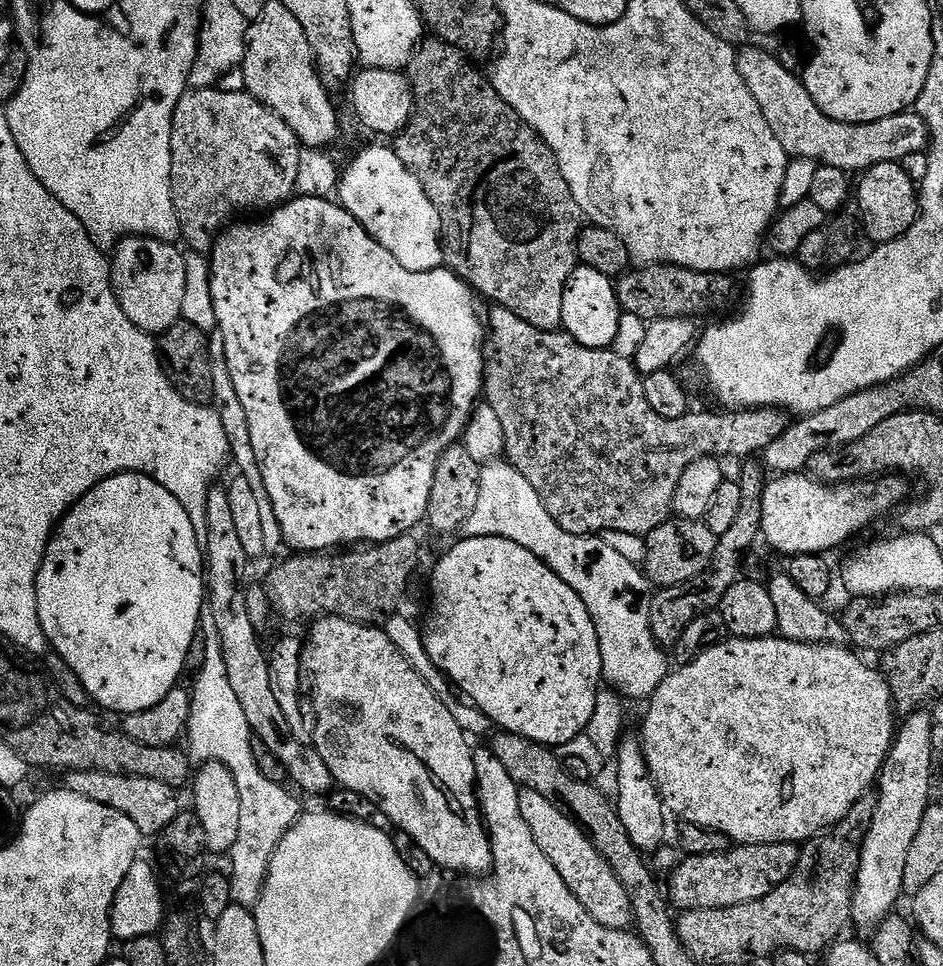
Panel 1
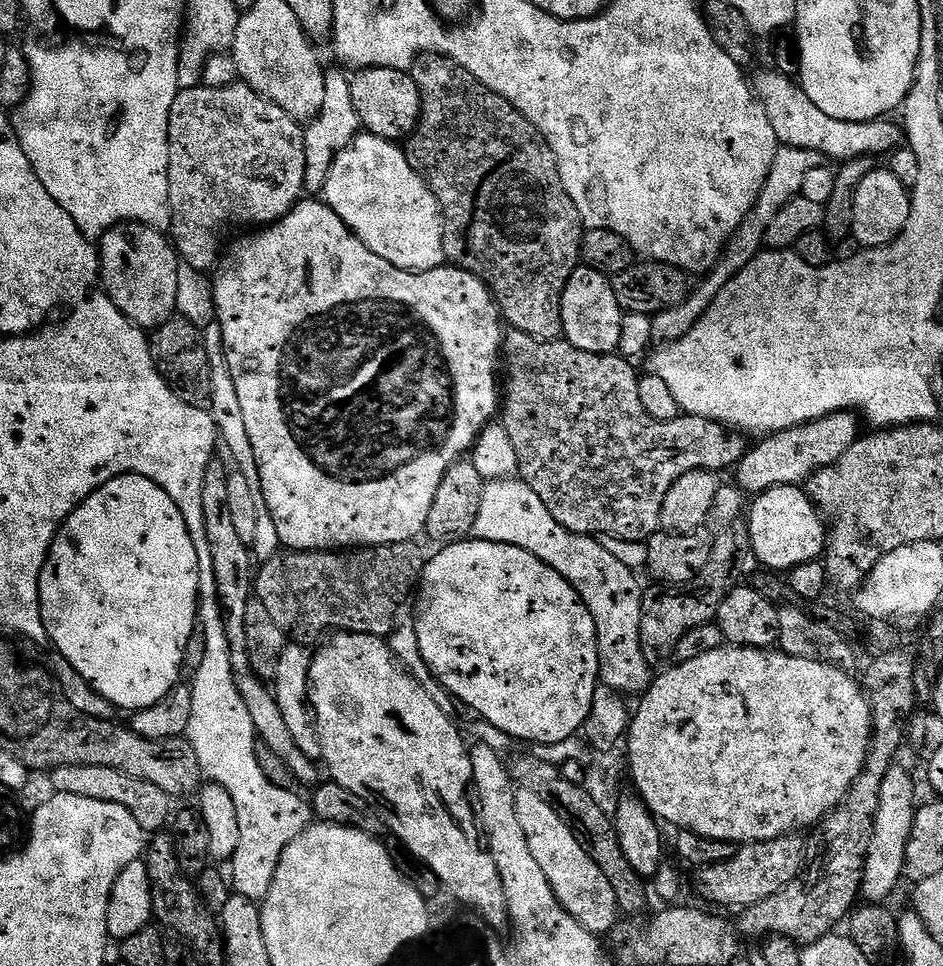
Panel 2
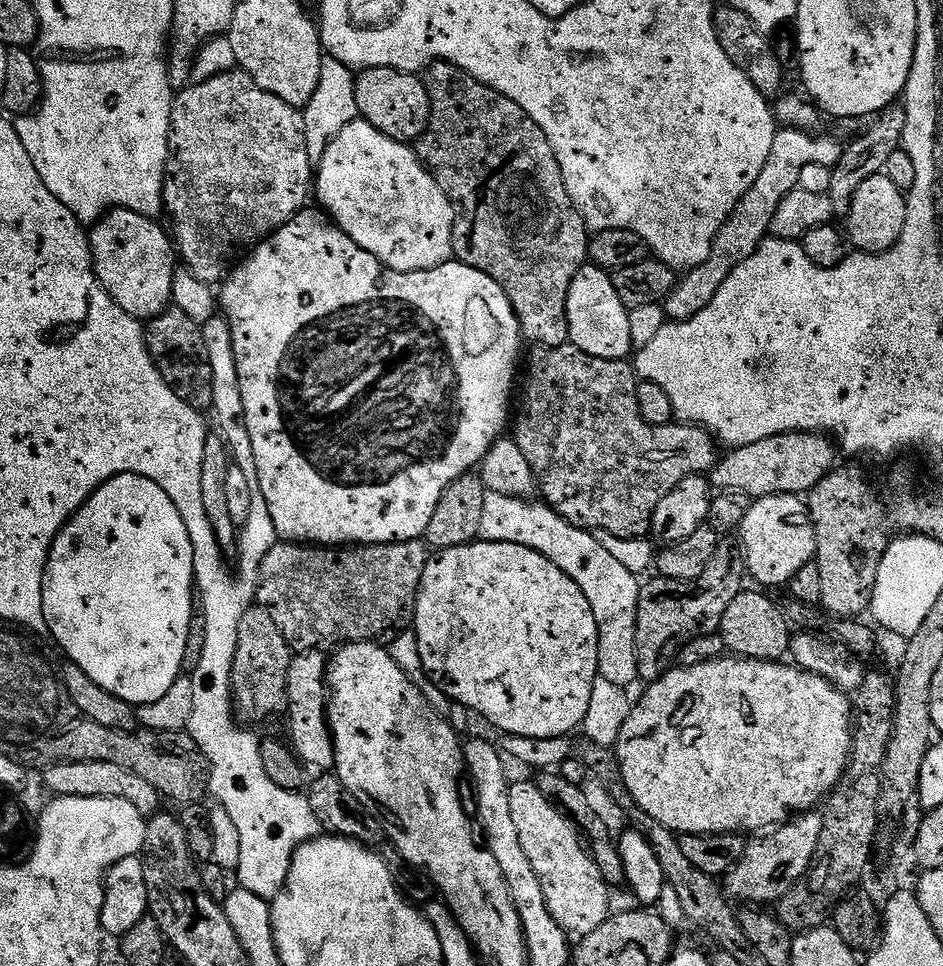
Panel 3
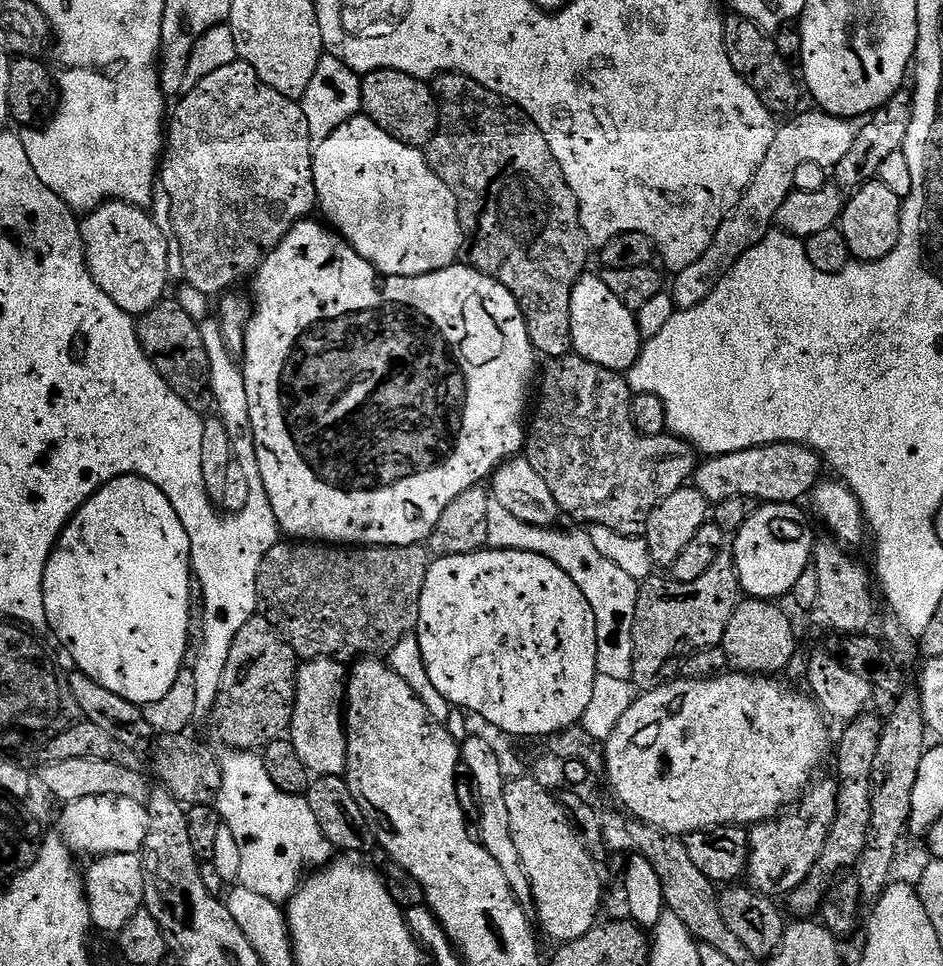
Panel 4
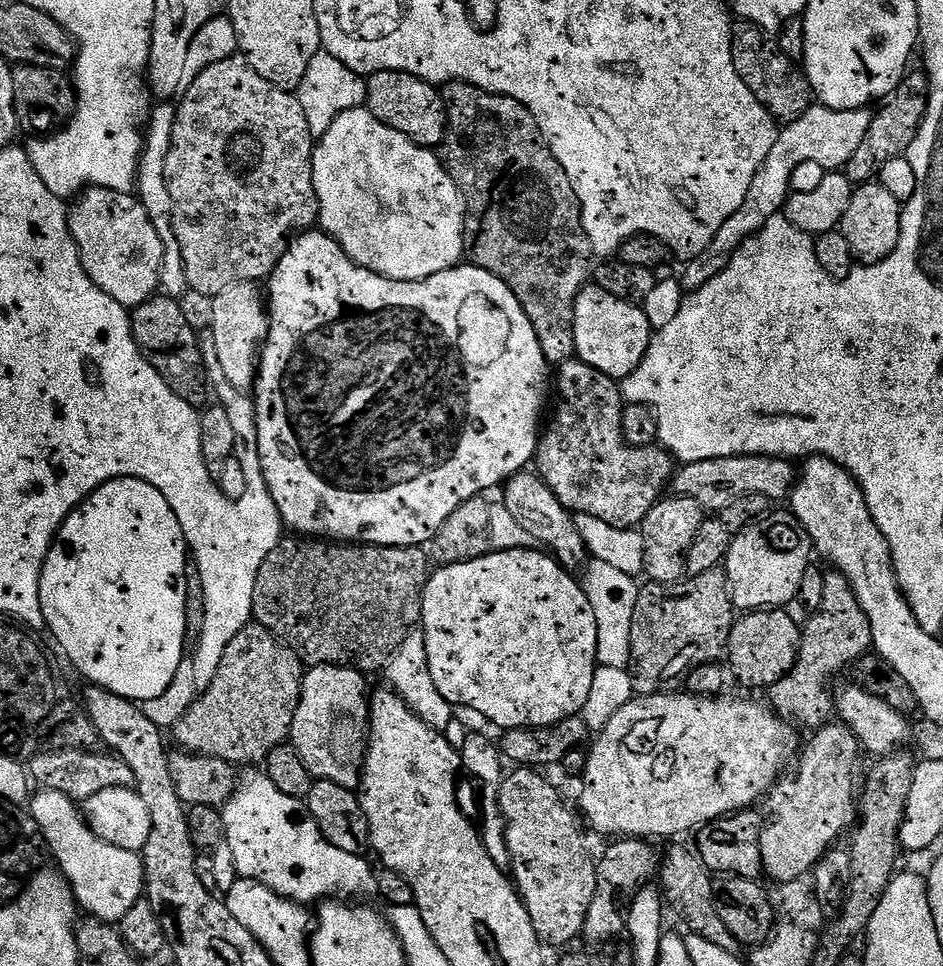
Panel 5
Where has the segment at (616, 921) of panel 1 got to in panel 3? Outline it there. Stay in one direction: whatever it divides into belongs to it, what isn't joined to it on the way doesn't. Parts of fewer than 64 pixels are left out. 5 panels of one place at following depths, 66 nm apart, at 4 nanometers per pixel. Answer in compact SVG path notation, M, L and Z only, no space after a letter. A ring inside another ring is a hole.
M531 779L509 783L510 815L514 817L514 827L518 829L518 839L522 841L522 850L526 850L526 858L530 858L530 866L534 866L534 874L538 874L538 882L542 886L542 894L546 898L546 906L562 926L569 937L579 938L598 930L602 922L610 915L608 909L608 892L610 886L602 878L598 866L586 854L580 844L581 835L576 825L567 820L538 790Z

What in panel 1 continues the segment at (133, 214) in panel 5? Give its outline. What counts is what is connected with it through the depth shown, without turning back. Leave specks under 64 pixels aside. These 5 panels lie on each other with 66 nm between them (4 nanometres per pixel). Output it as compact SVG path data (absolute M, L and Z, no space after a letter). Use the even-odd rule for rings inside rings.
M126 236L116 245L110 256L112 265L112 289L118 298L118 306L144 332L159 334L170 330L181 320L182 298L186 291L186 262L184 252L176 249L175 243L167 240L151 240L149 236Z

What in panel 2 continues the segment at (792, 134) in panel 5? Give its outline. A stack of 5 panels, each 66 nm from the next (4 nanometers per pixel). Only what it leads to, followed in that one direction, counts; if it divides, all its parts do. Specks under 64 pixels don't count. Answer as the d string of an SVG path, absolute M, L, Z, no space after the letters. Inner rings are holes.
M787 146L777 147L774 166L766 178L766 186L760 197L757 198L756 205L750 210L750 214L746 214L740 229L729 240L724 255L720 257L720 263L707 273L704 279L708 280L702 281L693 292L691 289L687 293L686 299L679 306L667 308L664 312L658 312L652 317L653 341L677 340L690 334L690 330L694 330L694 326L704 317L706 310L714 302L714 298L718 298L720 291L765 247L764 235L766 230L770 230L770 222L774 222L774 214L778 214L778 210L782 210L784 204L790 203L800 195L802 182L805 181L806 174L810 174L810 170L825 167L825 164L825 156L814 150L802 150Z

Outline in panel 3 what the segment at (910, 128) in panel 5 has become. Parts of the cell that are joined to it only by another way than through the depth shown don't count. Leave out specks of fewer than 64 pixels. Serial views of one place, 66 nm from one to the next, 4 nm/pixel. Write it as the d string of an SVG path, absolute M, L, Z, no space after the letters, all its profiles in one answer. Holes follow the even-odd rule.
M893 105L885 108L871 121L872 124L852 145L845 147L841 151L838 162L831 168L830 190L827 196L834 206L836 216L847 217L850 206L854 202L854 194L858 194L858 186L866 182L866 178L874 178L883 173L886 161L890 159L890 154L901 151L904 131L906 130L906 114L903 107Z

